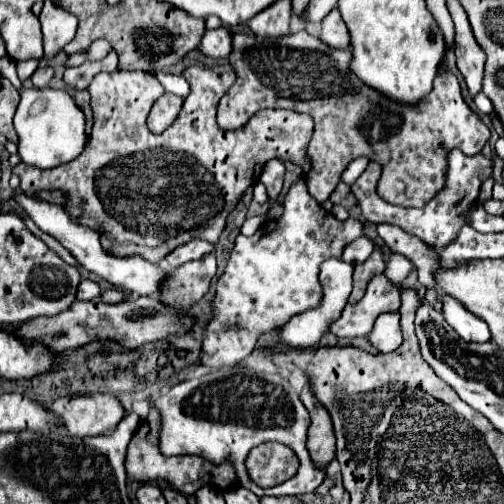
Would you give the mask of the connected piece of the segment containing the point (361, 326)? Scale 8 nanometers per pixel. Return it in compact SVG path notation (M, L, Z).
M383 274L375 276L365 296L357 304L347 304L339 320L331 324L331 334L339 338L357 338L367 336L373 328L373 322L383 312L397 312L401 306L399 290Z

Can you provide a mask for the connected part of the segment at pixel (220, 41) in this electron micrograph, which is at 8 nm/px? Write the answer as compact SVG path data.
M227 28L205 30L203 40L199 42L199 52L209 58L225 58L231 52L231 32Z

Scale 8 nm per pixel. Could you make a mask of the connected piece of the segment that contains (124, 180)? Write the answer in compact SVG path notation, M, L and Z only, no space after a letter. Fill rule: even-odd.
M229 64L221 68L195 66L195 68L187 68L183 76L191 84L191 94L185 98L183 108L177 120L173 122L173 126L169 126L161 134L153 134L147 128L147 117L153 103L162 95L162 85L159 80L145 72L127 72L127 70L97 74L89 86L95 124L83 154L51 170L31 168L29 164L21 162L19 166L13 168L13 174L17 174L21 180L21 192L27 196L33 196L37 190L65 190L67 194L65 210L69 212L71 220L97 230L101 234L103 246L109 248L111 254L131 256L131 254L143 252L141 256L143 258L149 256L147 260L151 260L153 254L165 256L173 248L197 236L215 244L227 224L229 212L239 204L245 190L253 186L255 180L259 180L263 166L271 158L299 164L303 172L311 170L311 162L307 158L307 146L313 134L311 116L299 114L293 110L263 110L251 116L251 120L243 128L221 130L217 126L217 104L221 96L225 96L235 82L233 68ZM95 222L99 222L103 228L95 228Z

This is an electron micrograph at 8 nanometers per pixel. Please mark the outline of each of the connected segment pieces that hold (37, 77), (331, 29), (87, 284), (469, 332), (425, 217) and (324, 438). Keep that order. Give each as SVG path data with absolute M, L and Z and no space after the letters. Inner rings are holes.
M39 66L39 68L35 70L35 74L31 76L31 82L33 82L37 88L45 88L51 78L53 78L53 74L55 74L53 66Z
M337 10L329 12L325 16L325 20L321 22L321 34L319 38L335 48L351 48L351 38L349 38L349 30L341 18L341 14Z
M81 280L77 290L77 300L95 300L101 296L101 288L93 280Z
M427 288L425 292L425 300L429 304L435 304L437 300L443 304L443 316L447 320L447 324L465 340L465 342L487 342L491 340L489 328L487 324L477 318L475 314L471 314L459 300L455 300L453 296L441 294L435 288Z
M451 150L449 154L449 170L447 170L447 176L445 176L445 186L443 190L431 200L427 202L423 208L403 208L403 206L393 206L389 202L385 202L383 198L375 196L375 186L377 186L377 180L381 176L379 172L379 164L375 162L369 162L367 170L357 178L357 182L351 186L359 206L361 206L361 212L363 212L363 218L367 222L387 222L387 224L395 224L399 228L403 228L405 232L421 238L425 244L433 246L433 248L443 248L447 246L455 234L461 230L461 226L467 224L467 212L469 208L475 204L477 196L479 196L479 188L481 188L481 182L485 178L491 176L493 172L493 162L489 158L485 158L483 154L475 154L475 156L465 156L461 150Z
M309 384L301 392L301 400L311 416L309 424L309 438L307 438L307 448L311 452L311 462L315 468L327 468L331 460L335 458L335 436L333 436L333 426L327 410L315 400Z

